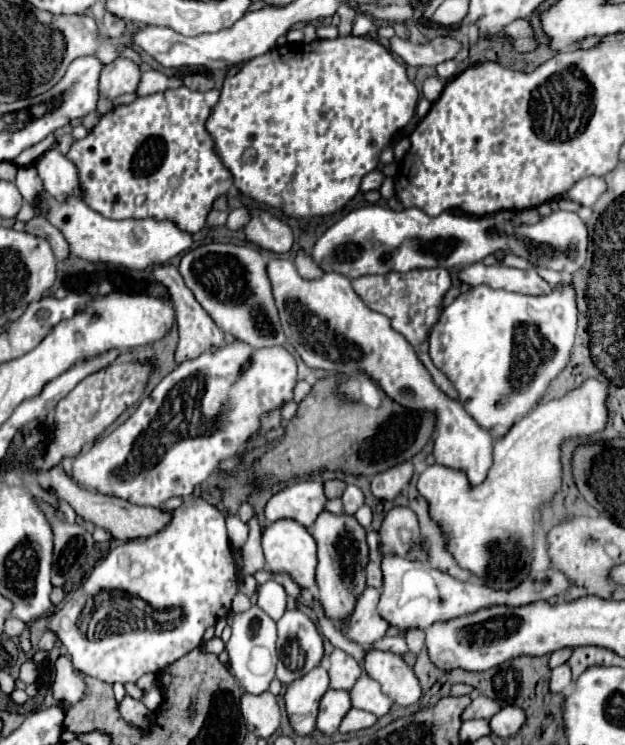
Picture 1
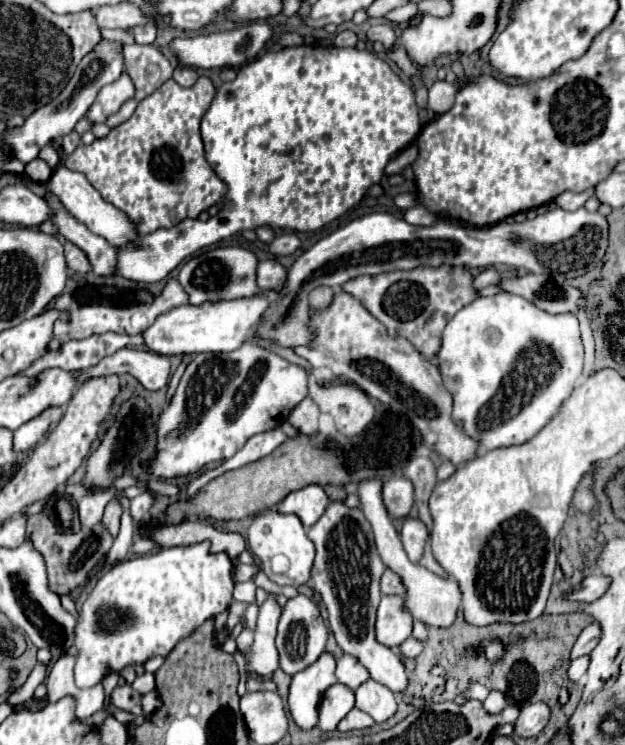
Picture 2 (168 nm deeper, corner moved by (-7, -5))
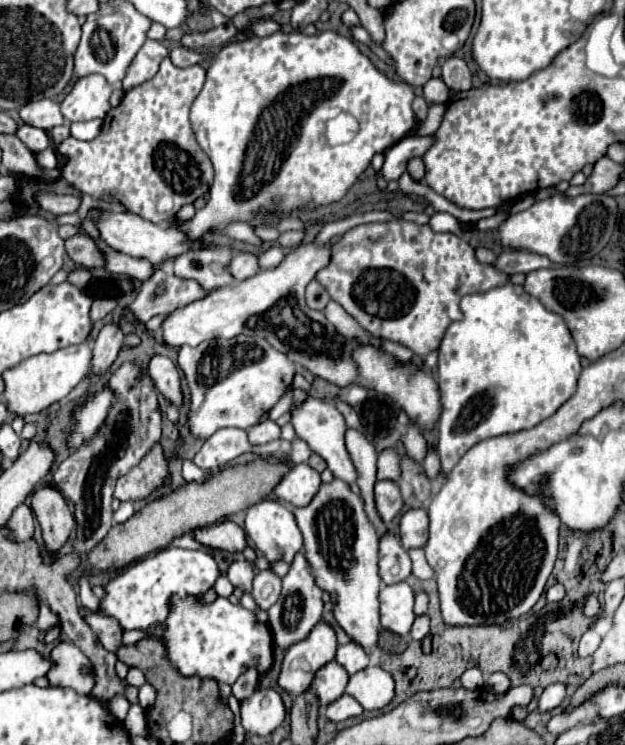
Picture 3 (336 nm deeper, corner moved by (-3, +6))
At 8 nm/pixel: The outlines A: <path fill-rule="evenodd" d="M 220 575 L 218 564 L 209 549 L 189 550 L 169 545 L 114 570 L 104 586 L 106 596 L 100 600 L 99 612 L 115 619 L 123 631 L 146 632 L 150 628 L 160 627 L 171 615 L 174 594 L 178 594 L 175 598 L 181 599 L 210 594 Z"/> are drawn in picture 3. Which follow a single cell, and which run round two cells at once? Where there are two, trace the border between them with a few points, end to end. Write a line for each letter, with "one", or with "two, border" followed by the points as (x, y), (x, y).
A: one

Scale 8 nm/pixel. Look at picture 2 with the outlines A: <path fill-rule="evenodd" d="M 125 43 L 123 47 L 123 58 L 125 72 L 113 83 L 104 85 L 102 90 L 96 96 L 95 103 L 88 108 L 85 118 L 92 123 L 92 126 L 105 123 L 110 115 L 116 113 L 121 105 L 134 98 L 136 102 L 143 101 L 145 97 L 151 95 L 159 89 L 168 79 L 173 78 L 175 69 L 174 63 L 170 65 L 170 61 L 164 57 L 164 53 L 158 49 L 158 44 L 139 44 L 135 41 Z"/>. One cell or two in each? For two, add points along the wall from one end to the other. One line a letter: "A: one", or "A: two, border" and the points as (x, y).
A: two, border (124, 72), (129, 76), (133, 84), (134, 97)

